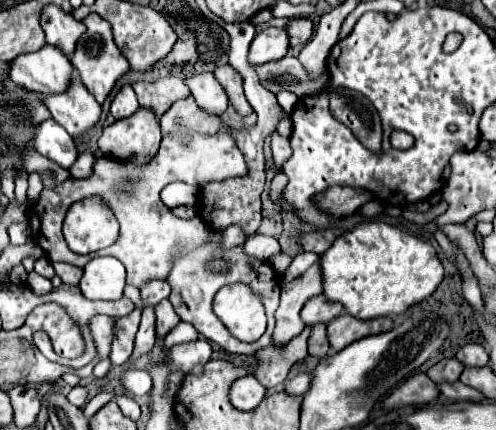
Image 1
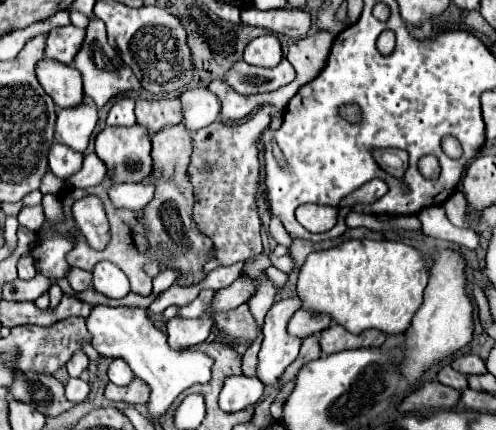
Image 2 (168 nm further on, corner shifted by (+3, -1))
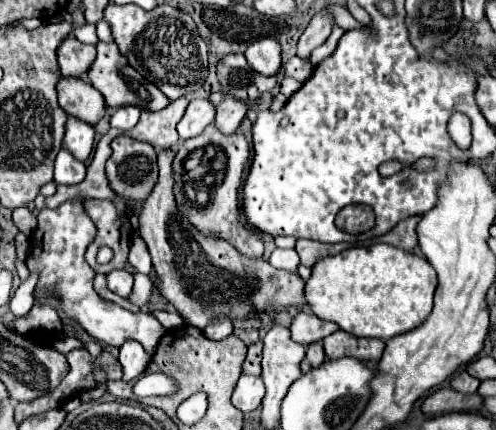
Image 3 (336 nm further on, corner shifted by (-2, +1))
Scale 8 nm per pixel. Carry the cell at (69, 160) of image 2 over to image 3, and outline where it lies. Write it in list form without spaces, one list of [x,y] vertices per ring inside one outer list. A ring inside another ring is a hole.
[[[61,150],[55,158],[55,184],[79,184],[85,178],[85,164],[77,162],[67,150]]]

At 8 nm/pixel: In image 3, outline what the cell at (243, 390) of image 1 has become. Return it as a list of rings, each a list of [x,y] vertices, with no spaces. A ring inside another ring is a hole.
[[[241,376],[233,392],[233,406],[241,412],[255,410],[265,396],[265,386],[259,376]]]

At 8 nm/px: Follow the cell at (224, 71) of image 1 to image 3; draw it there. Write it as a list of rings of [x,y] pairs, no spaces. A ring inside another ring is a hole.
[[[215,92],[209,96],[209,102],[215,106],[215,128],[223,134],[235,134],[239,130],[239,124],[247,112],[247,104],[235,98],[229,98],[229,94]]]

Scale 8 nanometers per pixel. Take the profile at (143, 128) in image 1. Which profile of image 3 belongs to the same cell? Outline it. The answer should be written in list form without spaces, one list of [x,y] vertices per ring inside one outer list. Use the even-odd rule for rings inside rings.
[[[129,136],[115,138],[111,142],[111,150],[113,150],[113,154],[109,156],[109,160],[105,164],[107,182],[113,192],[117,192],[127,202],[135,204],[135,212],[139,212],[141,204],[145,202],[145,198],[149,198],[149,194],[157,182],[157,170],[159,170],[157,168],[157,154],[155,154],[153,146],[149,146],[147,142],[137,142]]]

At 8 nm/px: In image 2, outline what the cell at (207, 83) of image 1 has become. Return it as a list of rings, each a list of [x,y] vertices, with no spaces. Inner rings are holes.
[[[194,88],[180,94],[184,122],[192,130],[212,124],[220,116],[220,102],[208,88]]]

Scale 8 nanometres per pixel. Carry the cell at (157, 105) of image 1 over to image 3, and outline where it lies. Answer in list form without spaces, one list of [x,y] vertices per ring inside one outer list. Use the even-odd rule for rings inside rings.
[[[179,98],[161,112],[141,112],[137,126],[129,130],[127,136],[141,142],[149,142],[155,150],[167,150],[175,146],[179,140],[175,126],[183,118],[187,104],[189,104],[187,98]]]

